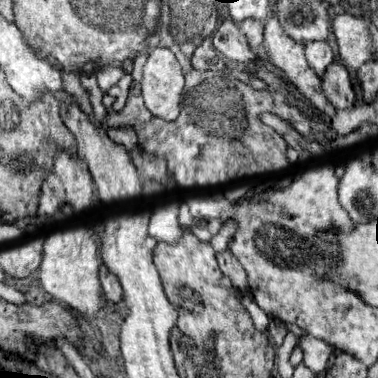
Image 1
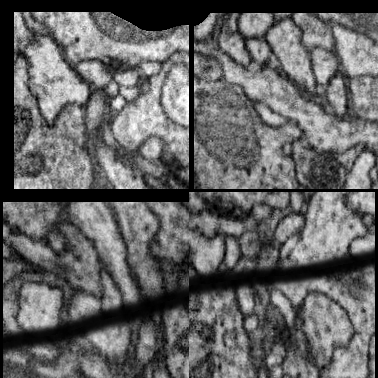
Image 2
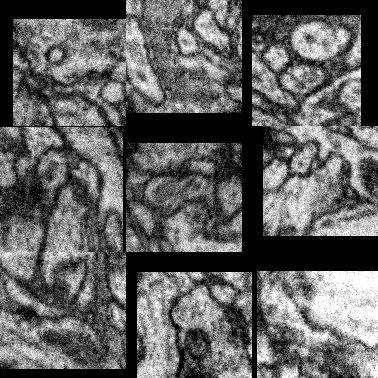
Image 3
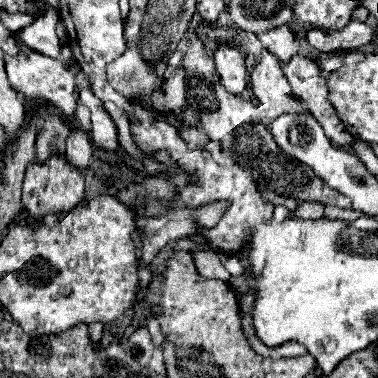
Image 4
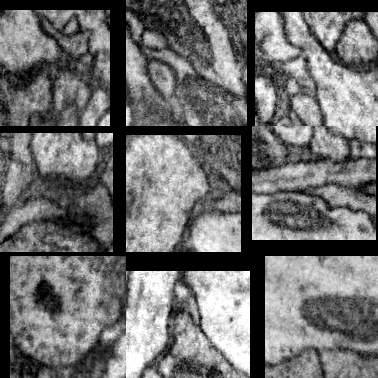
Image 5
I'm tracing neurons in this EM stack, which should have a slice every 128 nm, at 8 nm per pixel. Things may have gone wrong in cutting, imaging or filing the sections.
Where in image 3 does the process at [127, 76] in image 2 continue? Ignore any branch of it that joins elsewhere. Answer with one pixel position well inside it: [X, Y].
[115, 92]

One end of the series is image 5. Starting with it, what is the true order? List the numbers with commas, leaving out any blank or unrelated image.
5, 4, 3, 1, 2

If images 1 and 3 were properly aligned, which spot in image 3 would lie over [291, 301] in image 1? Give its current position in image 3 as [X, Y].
[299, 337]

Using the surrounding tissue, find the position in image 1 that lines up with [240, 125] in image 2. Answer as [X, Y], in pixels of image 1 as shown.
[238, 106]

